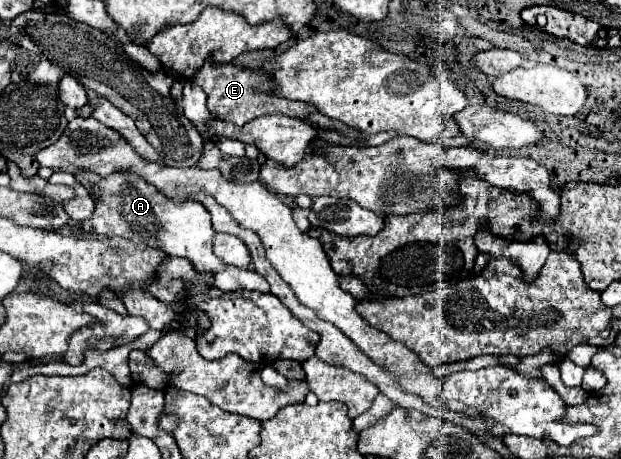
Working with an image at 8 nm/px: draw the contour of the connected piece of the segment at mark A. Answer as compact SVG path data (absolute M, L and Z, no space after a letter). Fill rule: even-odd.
M82 172L82 176L76 178L88 190L90 184L94 182L98 182L102 188L102 198L96 200L96 210L92 218L82 222L82 228L86 232L108 236L108 238L120 236L132 240L134 244L148 244L150 248L158 248L166 252L166 256L190 260L196 272L216 274L226 268L226 262L212 252L214 228L210 222L210 212L200 202L178 204L174 200L166 200L154 186L146 184L144 180L130 178L128 172L108 176L106 180L98 180L98 176L90 176L90 172Z

